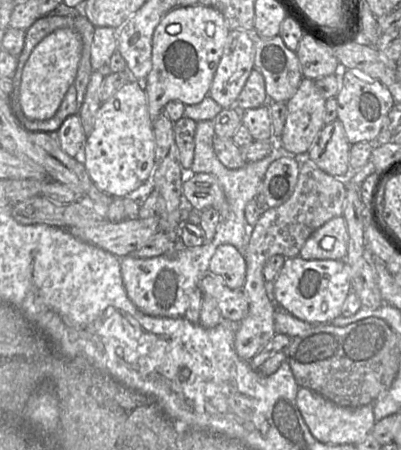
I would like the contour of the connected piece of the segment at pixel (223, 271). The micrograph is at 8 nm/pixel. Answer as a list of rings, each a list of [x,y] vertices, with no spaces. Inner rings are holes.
[[[230,244],[219,245],[210,260],[209,274],[219,278],[231,289],[242,289],[246,278],[243,254]]]

